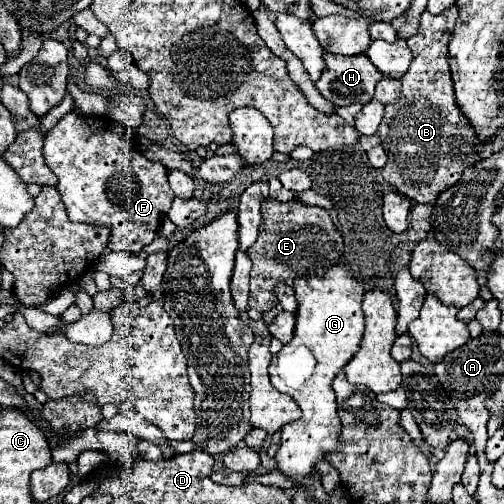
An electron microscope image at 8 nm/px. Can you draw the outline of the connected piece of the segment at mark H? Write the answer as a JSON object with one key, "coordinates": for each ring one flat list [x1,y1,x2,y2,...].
{"coordinates":[[326,52,324,60,326,68,320,82,316,82,316,88,328,102,338,108,354,102,366,104,374,98,374,86,382,74,372,66,366,54,336,56]]}

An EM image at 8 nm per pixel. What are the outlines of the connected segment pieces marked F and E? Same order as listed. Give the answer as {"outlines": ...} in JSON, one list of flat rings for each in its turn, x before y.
{"outlines":[[[68,112,44,138,44,160,48,168,58,176,58,192,62,194,68,218,72,222,96,224,110,228,110,250,122,250,128,254,142,252,148,246,166,218,174,192,168,184,168,172,160,162,148,160,140,150,134,138,126,138,128,126,112,122,108,118,90,118,76,112]],[[266,198,262,206,262,222,256,244,248,250,252,260,250,272,250,308,268,312,276,306,276,284,292,286,300,276,326,274,344,260,344,240,334,226,330,214,318,206,306,206,298,200,280,202]]]}

